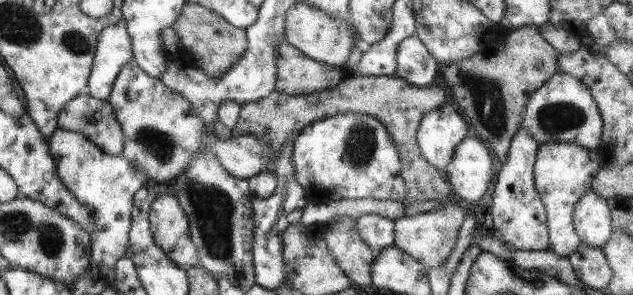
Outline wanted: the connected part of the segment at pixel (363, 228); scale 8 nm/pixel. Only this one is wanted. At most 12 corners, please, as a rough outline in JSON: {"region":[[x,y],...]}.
{"region":[[364,215],[357,221],[361,238],[375,255],[394,246],[393,220]]}

